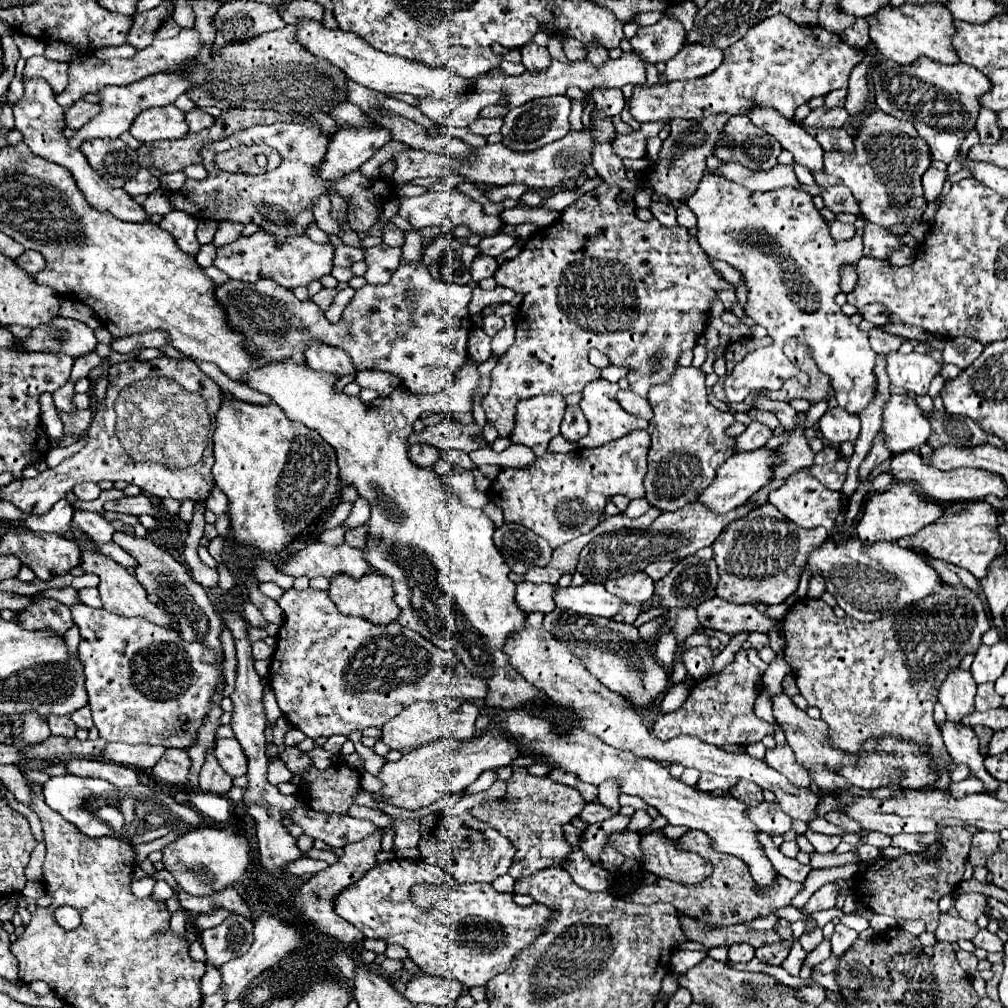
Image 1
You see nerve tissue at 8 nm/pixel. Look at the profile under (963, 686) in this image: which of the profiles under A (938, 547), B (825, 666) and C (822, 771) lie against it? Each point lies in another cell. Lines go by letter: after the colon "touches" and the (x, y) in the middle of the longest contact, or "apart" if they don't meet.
A: apart
B: touches (943, 680)
C: apart

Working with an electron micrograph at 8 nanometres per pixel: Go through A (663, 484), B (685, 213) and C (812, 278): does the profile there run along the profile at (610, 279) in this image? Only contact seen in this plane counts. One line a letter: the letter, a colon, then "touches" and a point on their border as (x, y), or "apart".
A: touches (661, 383)
B: touches (682, 225)
C: touches (701, 248)

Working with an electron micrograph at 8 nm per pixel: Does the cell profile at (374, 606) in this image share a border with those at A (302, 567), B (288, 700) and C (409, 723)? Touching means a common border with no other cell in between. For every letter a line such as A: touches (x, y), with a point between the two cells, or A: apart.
A: touches (351, 576)
B: touches (354, 615)
C: apart

